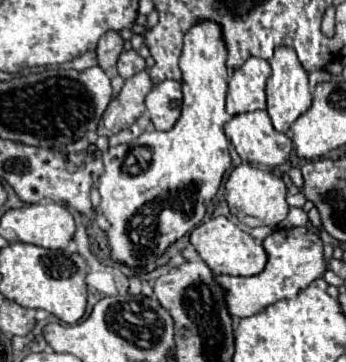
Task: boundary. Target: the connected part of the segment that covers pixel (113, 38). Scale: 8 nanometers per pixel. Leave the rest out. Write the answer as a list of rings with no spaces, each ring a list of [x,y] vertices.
[[[108,30],[100,42],[98,42],[98,64],[104,68],[104,70],[112,70],[116,66],[116,60],[118,60],[118,54],[122,52],[124,48],[124,38],[120,36],[118,30]]]

